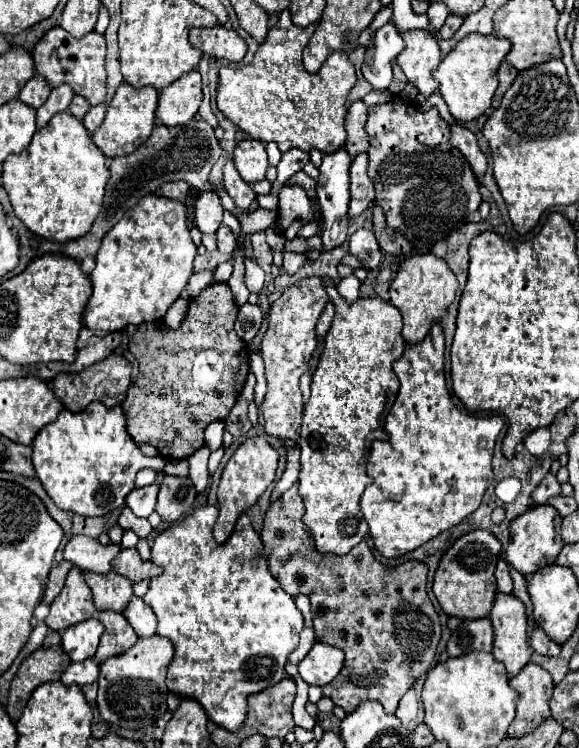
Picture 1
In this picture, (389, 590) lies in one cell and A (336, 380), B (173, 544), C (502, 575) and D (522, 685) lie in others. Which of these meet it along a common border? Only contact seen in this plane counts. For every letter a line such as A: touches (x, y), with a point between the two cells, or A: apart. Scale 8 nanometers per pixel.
A: touches (311, 535)
B: touches (269, 569)
C: apart
D: apart

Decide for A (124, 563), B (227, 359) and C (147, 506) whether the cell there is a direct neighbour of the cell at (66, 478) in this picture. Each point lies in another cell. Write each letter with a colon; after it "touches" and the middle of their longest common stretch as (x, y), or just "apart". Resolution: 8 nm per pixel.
A: apart
B: touches (126, 428)
C: touches (127, 495)

